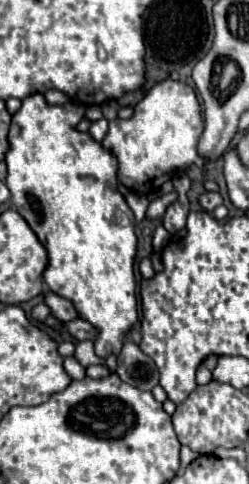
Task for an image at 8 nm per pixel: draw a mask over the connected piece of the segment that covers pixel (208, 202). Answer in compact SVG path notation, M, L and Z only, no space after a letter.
M206 191L204 195L200 195L200 205L202 205L208 213L212 213L214 207L218 207L220 203L222 203L220 193L210 193L210 191Z

